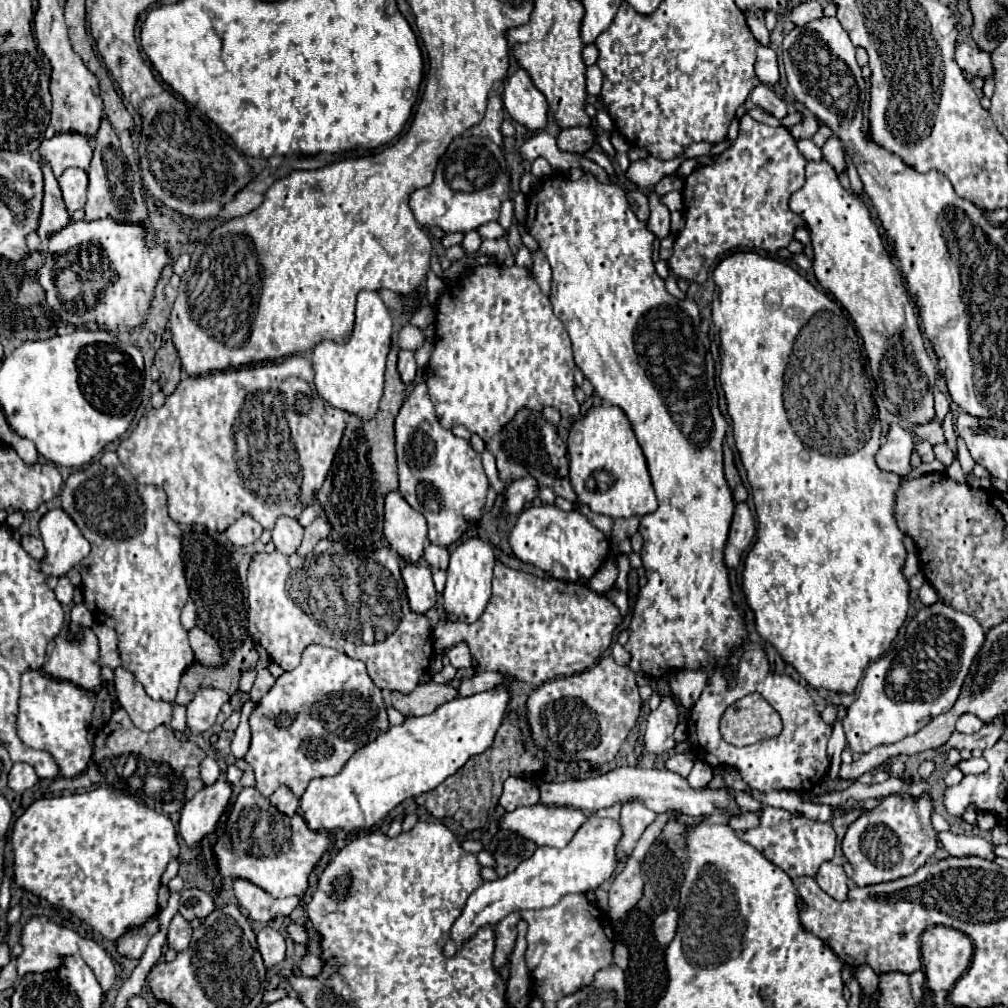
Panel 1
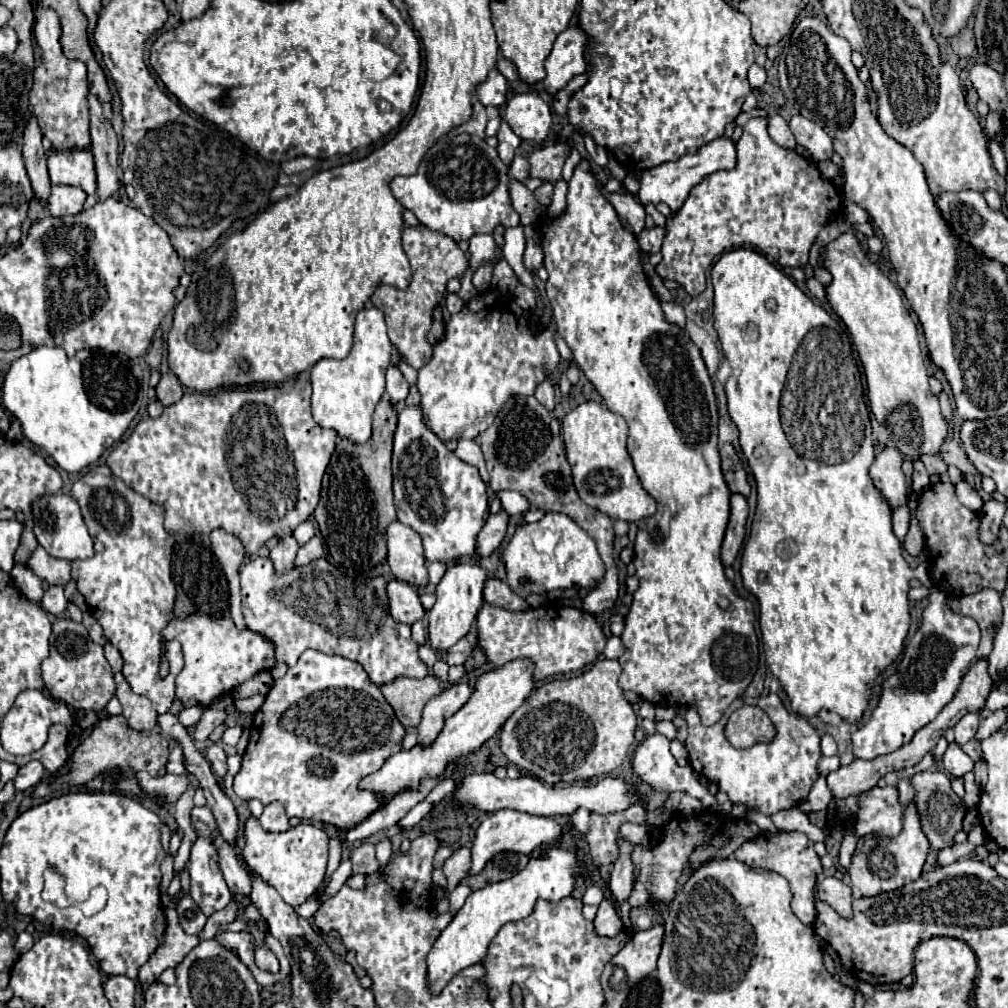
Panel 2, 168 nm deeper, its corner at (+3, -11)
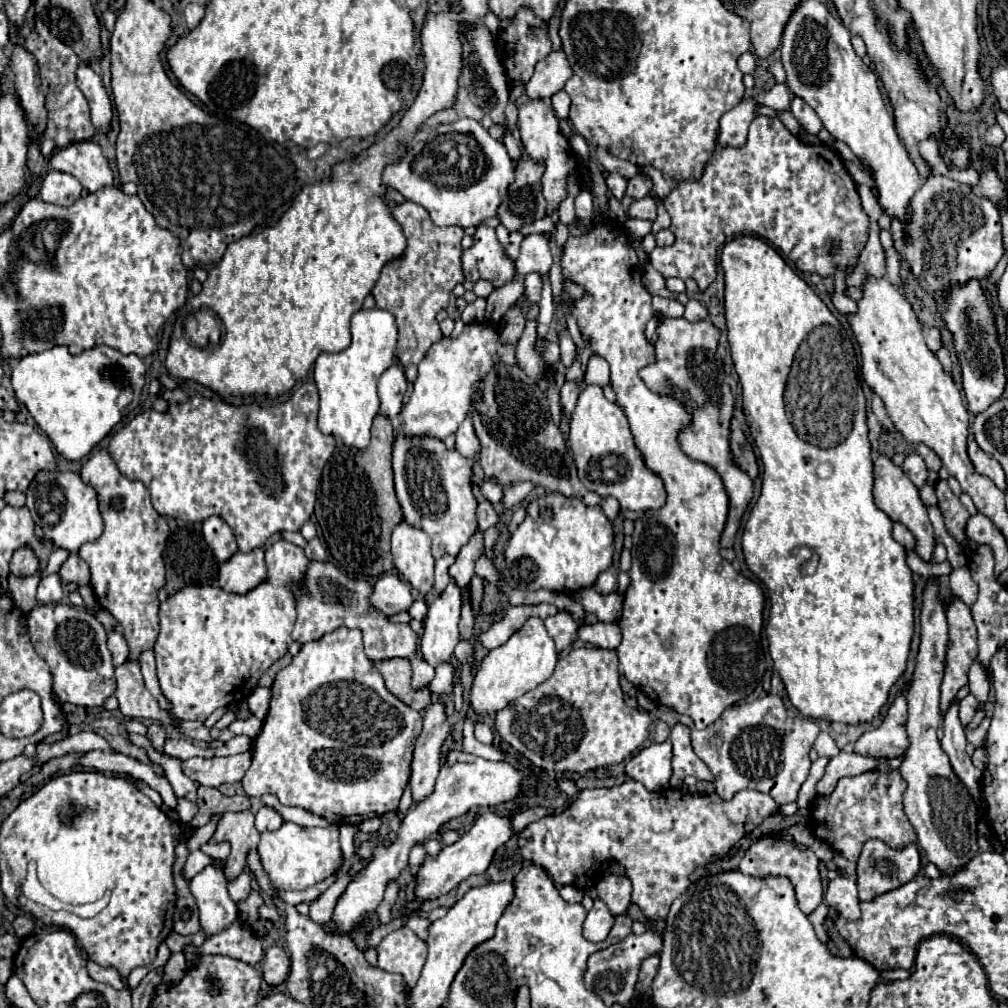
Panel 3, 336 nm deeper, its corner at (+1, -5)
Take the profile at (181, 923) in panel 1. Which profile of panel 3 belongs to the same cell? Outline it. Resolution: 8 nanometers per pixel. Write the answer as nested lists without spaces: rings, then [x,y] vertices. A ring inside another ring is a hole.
[[[88,959],[88,963],[86,963],[86,967],[88,967],[88,973],[90,973],[92,979],[96,979],[96,981],[100,981],[100,983],[108,983],[108,985],[112,985],[114,989],[124,989],[124,983],[122,983],[122,979],[120,979],[120,975],[118,975],[116,969],[100,967],[98,963],[94,963],[94,961],[90,961],[90,959]]]

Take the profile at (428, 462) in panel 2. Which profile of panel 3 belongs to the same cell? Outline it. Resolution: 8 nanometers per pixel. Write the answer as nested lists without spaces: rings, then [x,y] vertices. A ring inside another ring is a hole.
[[[396,435],[392,465],[396,497],[404,511],[404,521],[432,537],[434,559],[440,559],[446,553],[458,555],[478,529],[478,503],[472,495],[472,459],[462,457],[458,451],[448,451],[440,439]]]

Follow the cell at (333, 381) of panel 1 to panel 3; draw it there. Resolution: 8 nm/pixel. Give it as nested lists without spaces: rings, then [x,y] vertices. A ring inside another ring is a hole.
[[[360,309],[350,323],[352,343],[340,353],[320,353],[314,363],[314,383],[320,395],[318,429],[324,435],[340,439],[354,449],[366,449],[370,443],[370,427],[378,415],[380,399],[376,385],[380,375],[394,363],[396,349],[396,321],[384,309]]]

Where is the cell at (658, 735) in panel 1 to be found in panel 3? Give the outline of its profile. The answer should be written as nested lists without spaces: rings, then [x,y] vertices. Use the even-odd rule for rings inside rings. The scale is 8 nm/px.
[[[670,741],[654,743],[644,747],[632,761],[626,763],[626,775],[634,781],[640,781],[648,791],[668,789],[672,775],[672,745]]]

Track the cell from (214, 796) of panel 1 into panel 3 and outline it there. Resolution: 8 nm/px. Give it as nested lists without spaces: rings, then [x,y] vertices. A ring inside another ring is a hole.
[[[214,865],[204,867],[190,881],[190,891],[200,909],[200,927],[204,933],[208,933],[206,937],[224,931],[236,921],[238,909],[228,895],[226,877]]]

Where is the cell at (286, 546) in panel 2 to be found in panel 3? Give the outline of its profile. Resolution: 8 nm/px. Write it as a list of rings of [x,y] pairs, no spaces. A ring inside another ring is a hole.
[[[278,541],[266,549],[264,563],[268,577],[264,579],[264,583],[256,585],[244,595],[228,593],[214,585],[186,585],[160,603],[160,633],[154,643],[156,677],[162,695],[172,705],[170,711],[178,719],[204,721],[218,707],[228,707],[244,701],[256,689],[260,675],[288,653],[288,647],[292,643],[290,633],[296,623],[296,597],[292,593],[292,587],[304,581],[310,561],[306,559],[304,549],[288,541]]]

